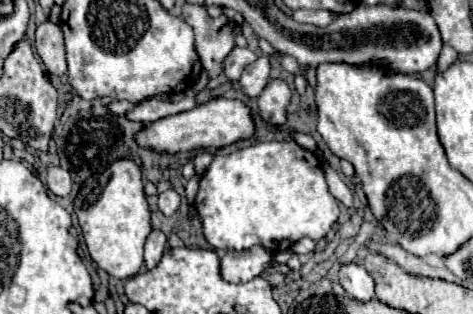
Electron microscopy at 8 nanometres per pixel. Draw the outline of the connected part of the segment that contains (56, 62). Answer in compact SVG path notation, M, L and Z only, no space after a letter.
M44 21L36 27L36 51L52 75L64 75L66 73L66 57L64 57L64 39L58 23Z

